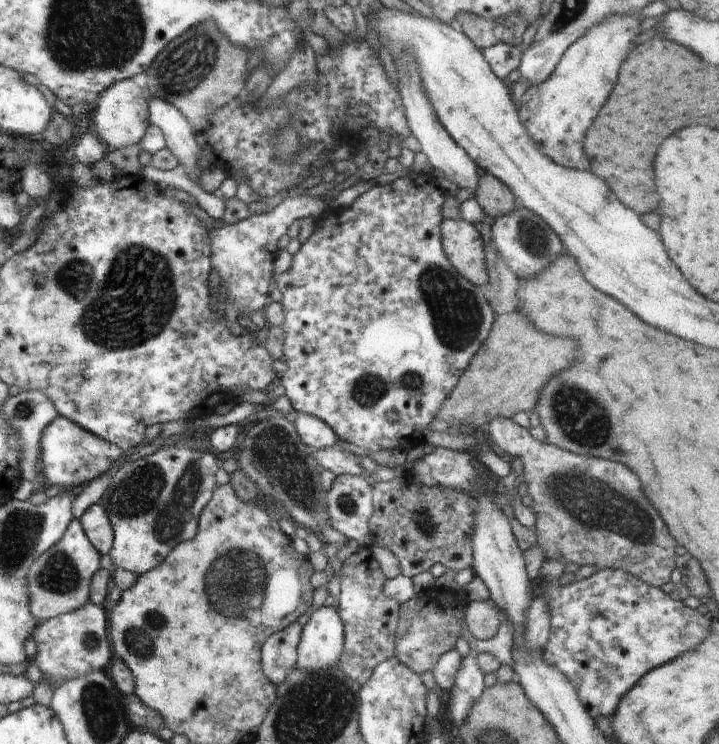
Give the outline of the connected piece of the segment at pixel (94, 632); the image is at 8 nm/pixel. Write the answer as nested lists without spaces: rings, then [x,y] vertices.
[[[90,600],[71,613],[39,622],[34,634],[32,640],[36,643],[37,653],[31,662],[40,668],[43,676],[53,686],[83,677],[89,672],[107,671],[114,659],[109,638],[108,612]]]

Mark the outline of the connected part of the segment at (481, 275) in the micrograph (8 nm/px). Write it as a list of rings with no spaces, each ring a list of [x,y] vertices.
[[[444,218],[439,227],[444,252],[455,270],[479,287],[489,282],[478,225],[462,218]]]

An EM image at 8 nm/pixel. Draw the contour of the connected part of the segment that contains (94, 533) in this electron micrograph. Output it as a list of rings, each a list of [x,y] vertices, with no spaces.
[[[96,502],[79,518],[92,546],[101,554],[109,554],[113,543],[113,530],[106,511]]]

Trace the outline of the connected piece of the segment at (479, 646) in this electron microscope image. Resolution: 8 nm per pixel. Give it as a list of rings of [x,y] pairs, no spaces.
[[[502,618],[497,635],[490,640],[480,640],[472,637],[469,646],[477,653],[491,652],[499,658],[502,664],[508,664],[512,668],[513,664],[513,644],[515,641],[515,628],[508,620]]]

